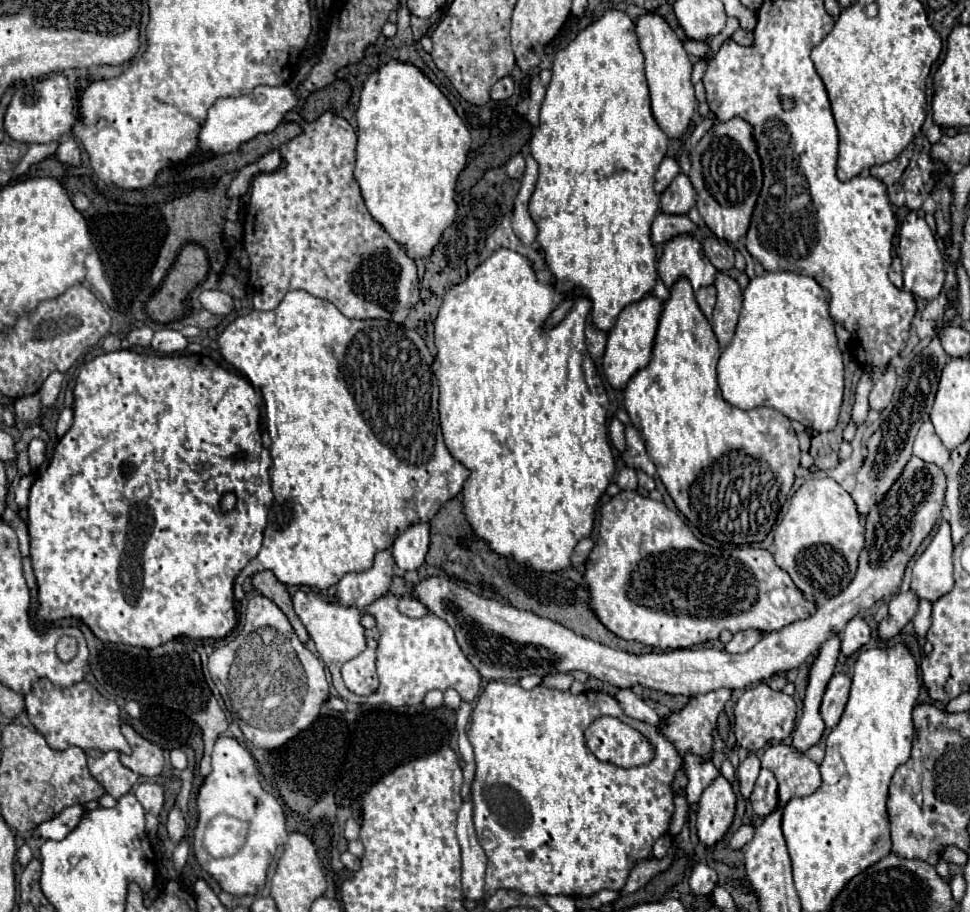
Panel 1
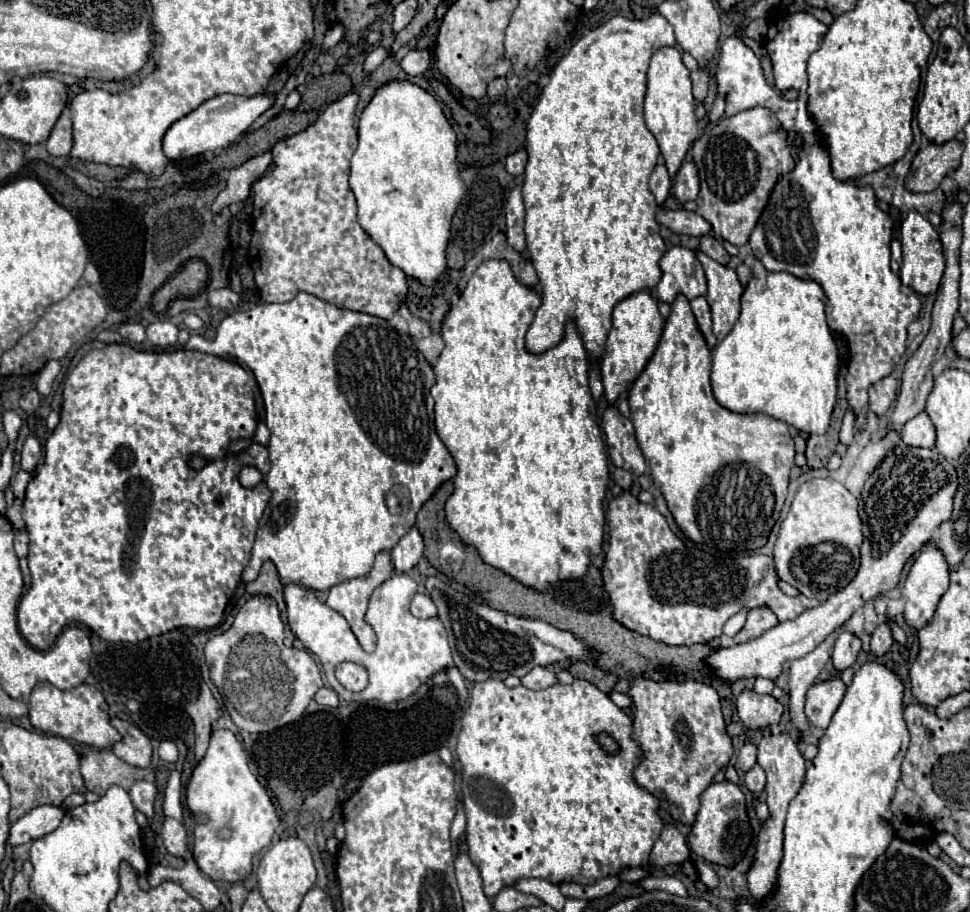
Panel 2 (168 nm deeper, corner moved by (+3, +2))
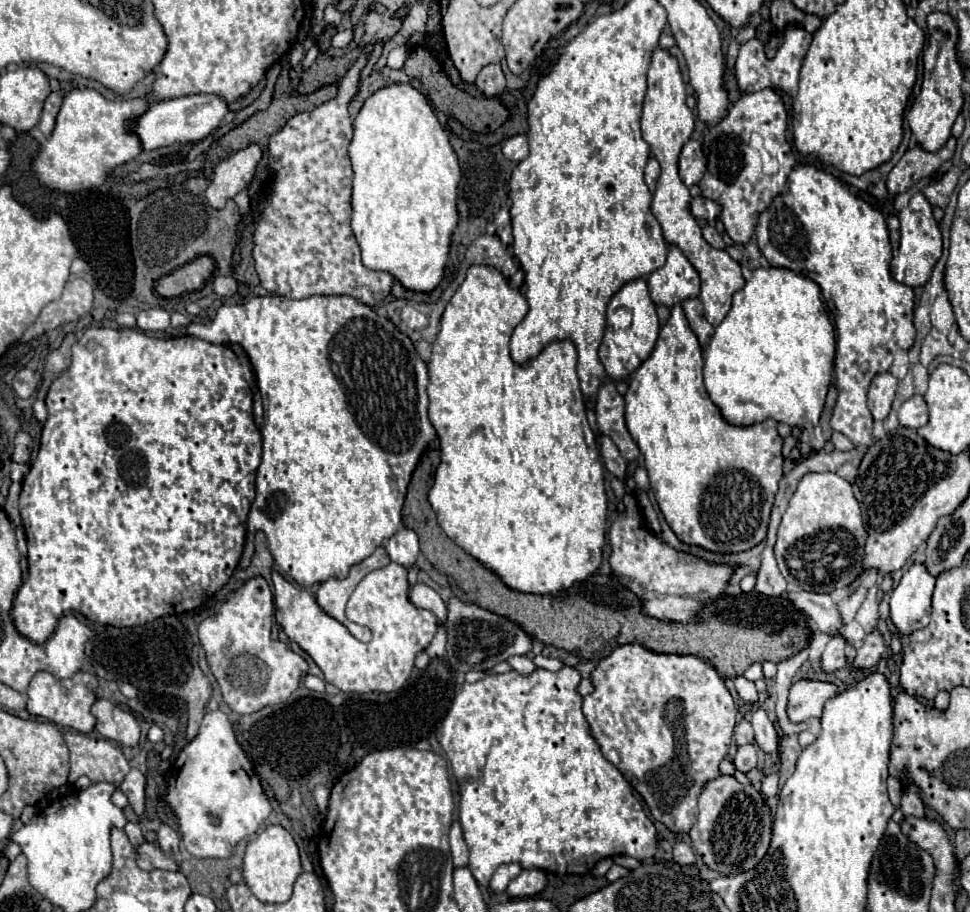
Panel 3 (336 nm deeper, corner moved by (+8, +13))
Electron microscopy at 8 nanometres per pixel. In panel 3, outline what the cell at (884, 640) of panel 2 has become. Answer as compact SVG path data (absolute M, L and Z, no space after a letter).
M875 630L875 632L867 634L863 646L857 648L857 656L855 656L853 666L855 668L873 668L879 662L879 658L883 656L883 652L885 652L883 636Z

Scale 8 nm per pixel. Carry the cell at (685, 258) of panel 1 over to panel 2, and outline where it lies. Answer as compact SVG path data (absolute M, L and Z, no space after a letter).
M676 245L666 251L660 261L662 279L656 285L658 301L672 303L678 295L694 299L706 295L706 277L696 253L688 247Z

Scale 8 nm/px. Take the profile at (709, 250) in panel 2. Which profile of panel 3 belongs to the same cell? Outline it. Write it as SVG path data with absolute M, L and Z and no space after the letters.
M705 226L705 228L703 228L703 238L705 238L713 248L725 248L721 236L717 234L717 230L715 230L713 226Z

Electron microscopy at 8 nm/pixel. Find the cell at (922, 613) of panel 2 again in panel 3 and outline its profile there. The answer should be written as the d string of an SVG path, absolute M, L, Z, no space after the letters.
M913 562L897 588L891 590L891 620L901 634L911 634L929 624L933 588L935 576L923 562Z

